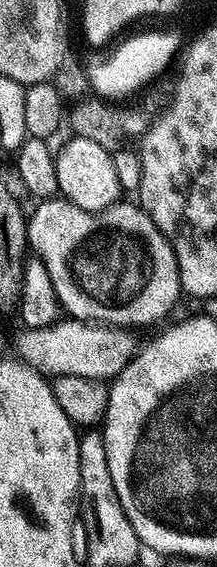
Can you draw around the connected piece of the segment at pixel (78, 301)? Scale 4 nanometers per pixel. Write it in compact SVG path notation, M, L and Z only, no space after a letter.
M55 196L39 201L29 211L26 224L29 249L48 268L58 305L69 317L111 328L154 326L161 318L168 317L178 298L183 297L178 261L168 240L141 206L130 202L119 200L103 210L85 210L64 197Z

